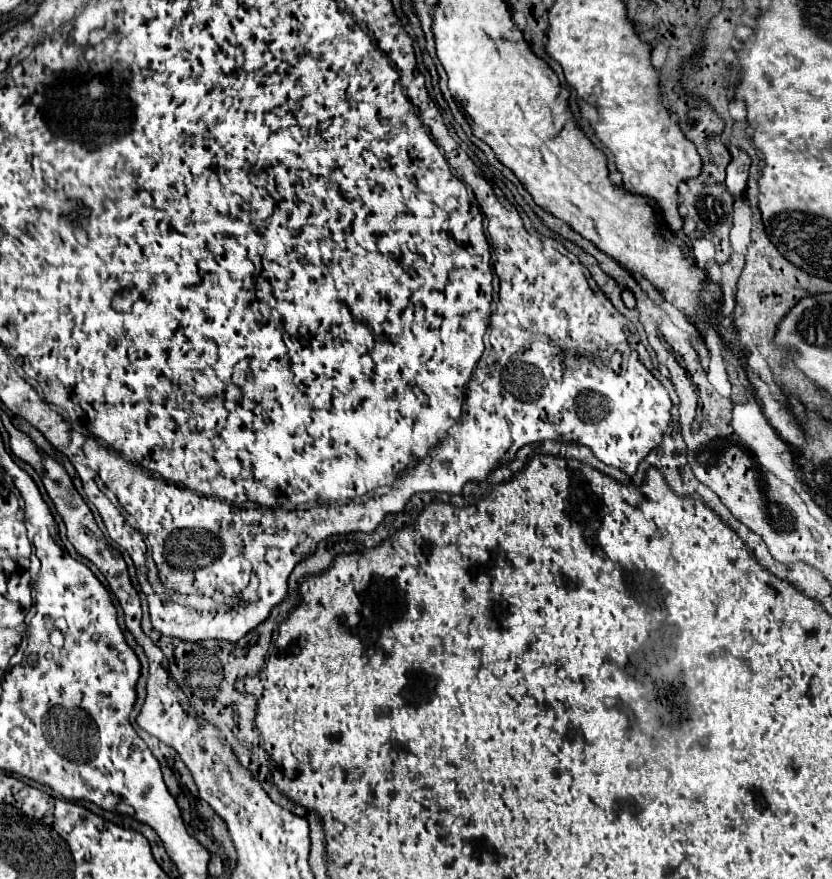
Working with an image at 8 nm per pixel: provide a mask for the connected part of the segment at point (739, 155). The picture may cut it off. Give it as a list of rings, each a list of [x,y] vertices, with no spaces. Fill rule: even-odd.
[[[739,148],[739,150],[733,154],[733,158],[731,158],[729,166],[727,166],[727,180],[725,180],[725,182],[727,182],[729,192],[731,192],[735,198],[739,198],[739,196],[745,192],[745,188],[747,188],[749,164],[751,164],[749,154]]]

